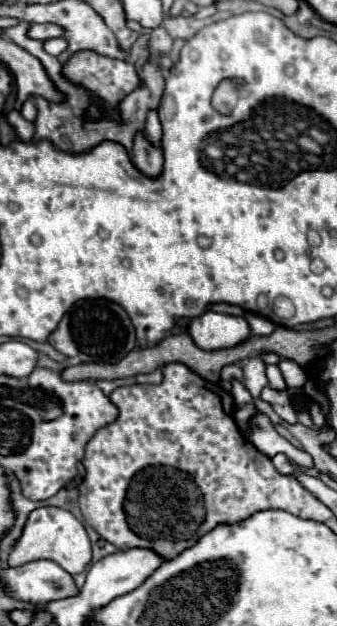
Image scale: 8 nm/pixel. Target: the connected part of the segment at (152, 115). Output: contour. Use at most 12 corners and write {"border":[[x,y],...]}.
{"border":[[149,110],[145,132],[155,146],[161,142],[161,124],[155,110]]}

